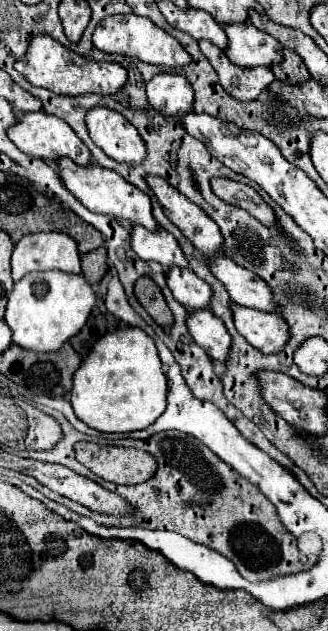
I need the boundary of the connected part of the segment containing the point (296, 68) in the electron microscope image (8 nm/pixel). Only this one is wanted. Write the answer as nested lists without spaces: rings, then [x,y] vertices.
[[[284,48],[284,60],[280,60],[280,64],[276,64],[276,68],[272,68],[274,76],[278,80],[286,80],[290,84],[302,84],[310,78],[310,72],[304,64],[304,60],[300,60],[300,56],[296,52],[292,52],[290,48]]]

